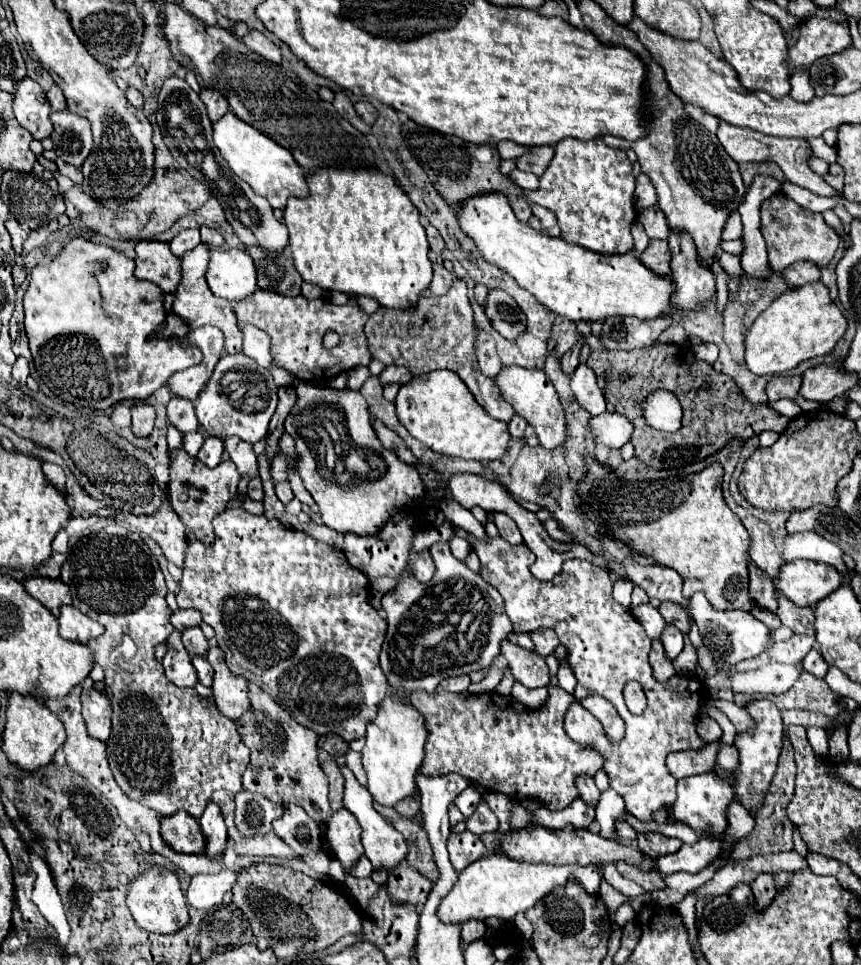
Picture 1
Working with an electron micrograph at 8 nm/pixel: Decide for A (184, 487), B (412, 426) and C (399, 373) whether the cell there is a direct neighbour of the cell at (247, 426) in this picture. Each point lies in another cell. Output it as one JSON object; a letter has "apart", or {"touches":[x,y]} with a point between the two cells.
{"A":"apart","B":"apart","C":"apart"}

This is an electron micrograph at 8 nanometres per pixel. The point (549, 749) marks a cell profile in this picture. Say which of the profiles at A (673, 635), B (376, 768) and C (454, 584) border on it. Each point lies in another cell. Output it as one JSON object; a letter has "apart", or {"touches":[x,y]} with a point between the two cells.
{"A":"apart","B":{"touches":[425,728]},"C":{"touches":[424,691]}}

